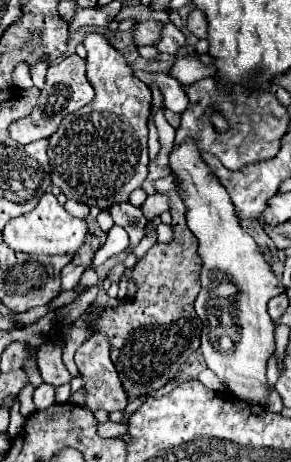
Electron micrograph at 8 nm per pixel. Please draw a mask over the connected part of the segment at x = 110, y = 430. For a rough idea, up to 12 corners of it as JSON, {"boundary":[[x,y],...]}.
{"boundary":[[98,424],[100,436],[126,436],[126,424]]}

